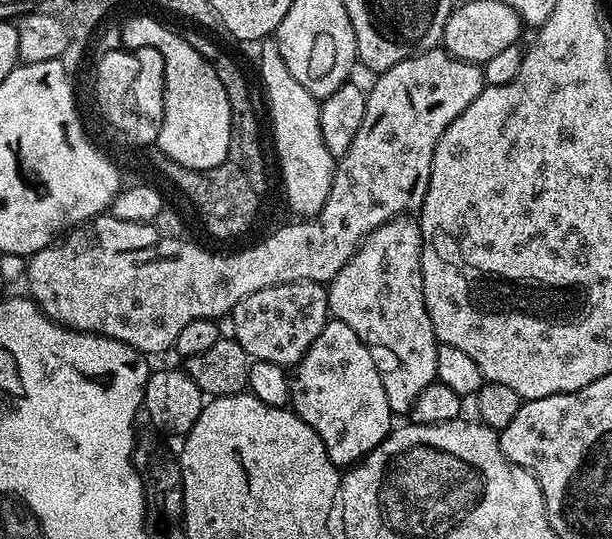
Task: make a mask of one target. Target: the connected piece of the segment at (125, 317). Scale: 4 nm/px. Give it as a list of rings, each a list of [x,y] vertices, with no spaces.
[[[443,49],[419,51],[406,61],[398,61],[390,69],[375,76],[376,84],[367,88],[366,117],[362,129],[354,137],[354,145],[339,156],[326,205],[318,214],[303,221],[292,221],[265,237],[253,247],[244,247],[233,255],[211,255],[204,247],[184,239],[162,237],[152,223],[122,221],[110,213],[97,215],[63,237],[57,238],[27,260],[28,291],[31,299],[54,322],[71,331],[105,335],[130,345],[145,357],[171,352],[185,325],[195,319],[217,321],[231,316],[232,310],[250,293],[279,283],[314,281],[325,285],[348,263],[366,236],[375,227],[419,212],[430,185],[430,169],[434,149],[446,129],[482,93],[486,86],[485,68],[478,63],[462,61]]]

